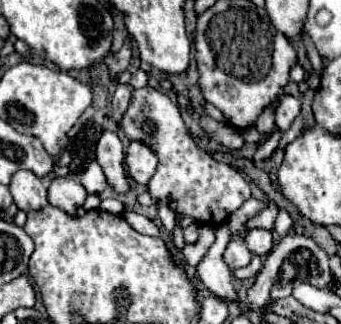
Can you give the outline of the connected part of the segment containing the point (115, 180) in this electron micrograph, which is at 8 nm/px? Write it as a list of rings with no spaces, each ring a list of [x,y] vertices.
[[[104,131],[96,145],[96,161],[104,169],[104,175],[116,193],[126,193],[130,189],[124,171],[124,149],[116,133]]]

